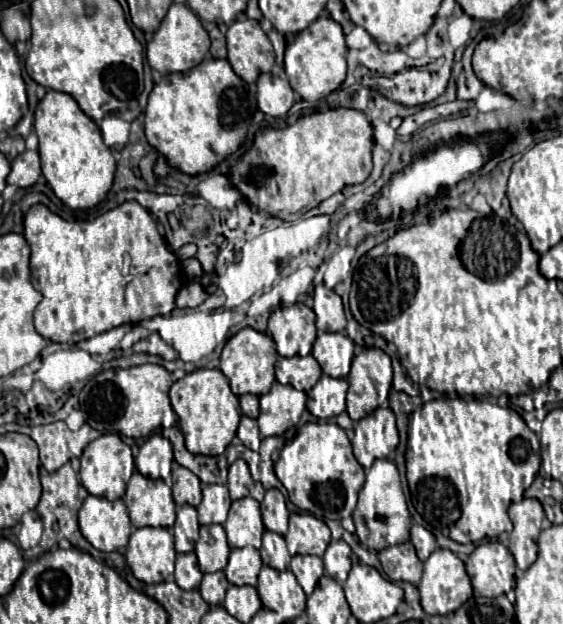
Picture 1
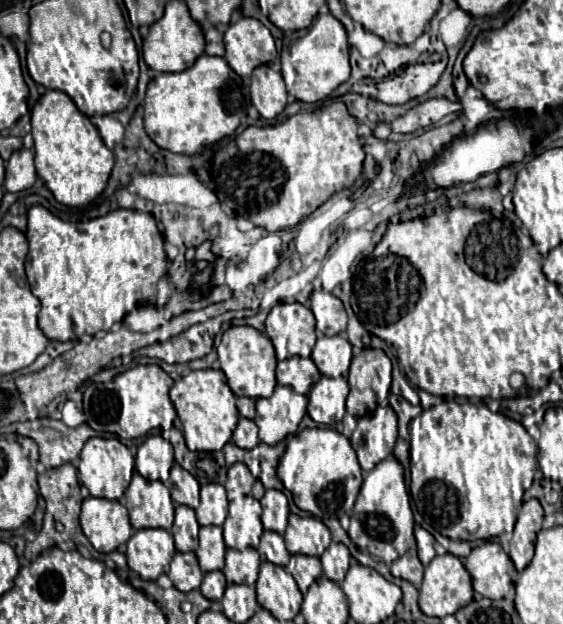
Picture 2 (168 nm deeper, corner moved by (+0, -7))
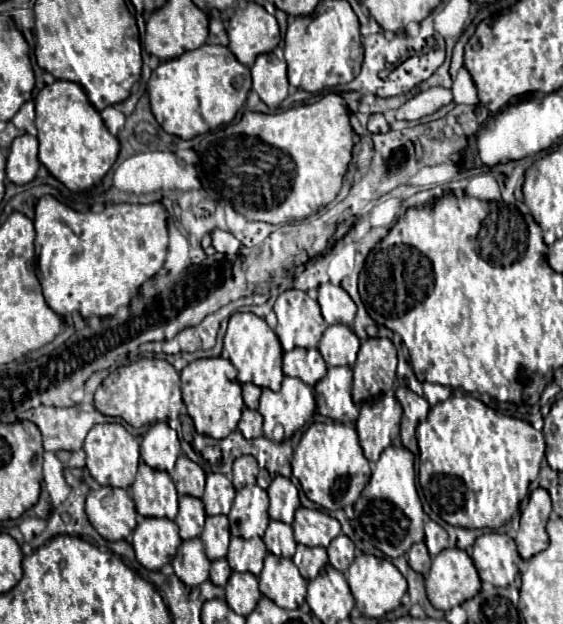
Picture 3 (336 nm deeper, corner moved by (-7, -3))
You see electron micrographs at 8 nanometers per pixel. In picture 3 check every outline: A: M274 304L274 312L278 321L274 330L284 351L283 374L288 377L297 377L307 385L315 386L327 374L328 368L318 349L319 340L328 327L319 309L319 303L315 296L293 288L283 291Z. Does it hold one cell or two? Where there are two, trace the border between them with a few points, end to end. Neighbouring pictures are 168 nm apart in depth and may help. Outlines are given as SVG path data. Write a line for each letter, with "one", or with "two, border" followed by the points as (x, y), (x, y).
A: two, border (317, 348), (296, 347), (284, 352)

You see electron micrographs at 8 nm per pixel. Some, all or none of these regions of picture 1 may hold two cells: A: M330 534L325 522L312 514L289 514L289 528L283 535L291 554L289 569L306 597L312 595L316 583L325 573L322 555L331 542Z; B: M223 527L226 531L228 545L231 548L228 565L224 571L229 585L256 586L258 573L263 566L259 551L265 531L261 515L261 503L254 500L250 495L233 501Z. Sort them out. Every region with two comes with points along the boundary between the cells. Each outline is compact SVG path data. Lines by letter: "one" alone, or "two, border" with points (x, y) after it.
A: two, border (291, 557), (297, 553), (310, 553), (321, 557)
B: two, border (231, 549), (245, 545), (251, 545), (258, 549)

